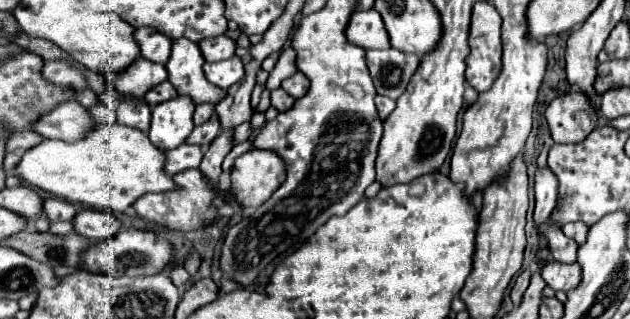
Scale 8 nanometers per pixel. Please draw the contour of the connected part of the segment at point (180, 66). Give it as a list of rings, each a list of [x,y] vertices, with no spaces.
[[[187,38],[175,40],[175,50],[171,50],[171,58],[167,62],[169,82],[175,86],[177,94],[189,96],[193,104],[209,102],[217,106],[227,92],[219,86],[213,86],[203,72],[205,58],[195,42],[187,42]]]

